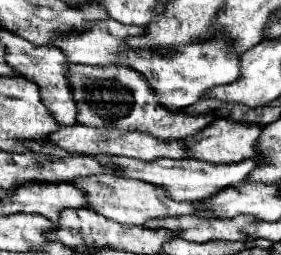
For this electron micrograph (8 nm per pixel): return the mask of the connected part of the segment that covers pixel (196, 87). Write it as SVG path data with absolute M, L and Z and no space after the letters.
M216 36L194 46L176 46L174 58L162 58L162 54L134 50L134 54L126 54L126 62L122 62L122 66L130 66L130 70L138 70L138 74L148 78L150 88L154 94L158 94L158 102L162 102L162 106L180 110L200 100L208 88L234 82L240 76L240 54L230 50L230 42L226 38Z

